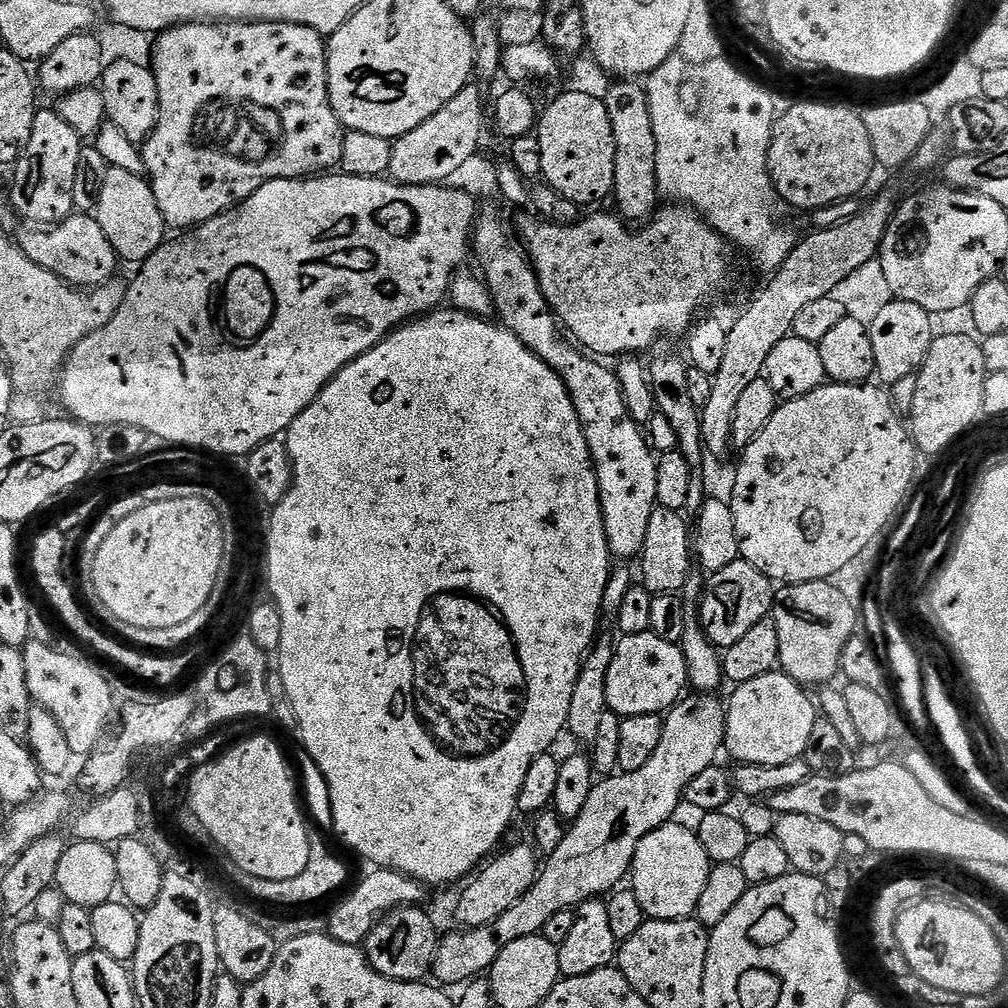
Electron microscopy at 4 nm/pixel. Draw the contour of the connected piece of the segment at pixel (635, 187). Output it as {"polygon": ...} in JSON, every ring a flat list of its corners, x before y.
{"polygon":[[616,82,602,99,610,114,610,126,614,130,614,186,612,196,616,200,615,211,625,221,644,222,657,209,658,178,656,177,656,143,654,142,654,122,650,122,648,93,636,82]]}

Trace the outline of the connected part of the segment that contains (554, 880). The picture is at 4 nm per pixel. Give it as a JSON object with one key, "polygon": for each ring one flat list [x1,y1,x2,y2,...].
{"polygon":[[712,694,685,695,679,702,673,704,663,717,662,742,658,742,658,750,650,754,650,762,646,762,646,766,638,766,638,770,633,772,605,775,593,783,590,798,586,798,586,806,582,806,582,814,578,814,578,818,567,825,558,850,547,856,530,890,526,890,526,894,518,898,518,902,514,902,514,906,510,906,506,914,498,914,498,918,494,918,494,922,486,922,486,926,455,930,456,932,448,932,445,936,443,933,439,937,436,956,432,959,431,975,437,976,441,980,439,981,441,985,463,986,469,980,483,977,507,944,518,942,518,938,541,935,546,922,550,922,550,918,554,918,558,910,567,908,575,910,588,900,603,897,625,883,626,877,632,870,632,859,638,850,638,842,642,842,646,834,669,823,675,817,672,815,675,814,676,807,681,807,684,791,686,786,690,786,690,781,698,778,702,770,713,767,717,763,716,755,724,748,726,708,721,701,719,704,716,698]]}

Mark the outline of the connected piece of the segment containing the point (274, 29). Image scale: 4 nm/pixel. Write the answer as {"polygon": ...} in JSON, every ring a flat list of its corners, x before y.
{"polygon":[[197,22,177,24,155,37,150,67,156,79,156,126,143,141,144,176,154,190,154,202,162,210,162,218,169,229,191,230,210,218,228,211,254,194,271,180,303,180,335,169,342,158,342,142,346,131,330,106,328,93,328,50,325,37,297,24,265,24,263,22]]}

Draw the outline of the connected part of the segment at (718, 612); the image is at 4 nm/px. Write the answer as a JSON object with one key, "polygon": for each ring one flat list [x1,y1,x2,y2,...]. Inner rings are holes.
{"polygon":[[735,560,726,566,726,570,711,573,707,579,700,593,698,623,717,649,734,646,738,638,743,638,749,632,750,626,769,619,774,603,774,584,758,570,754,570,750,562]]}

